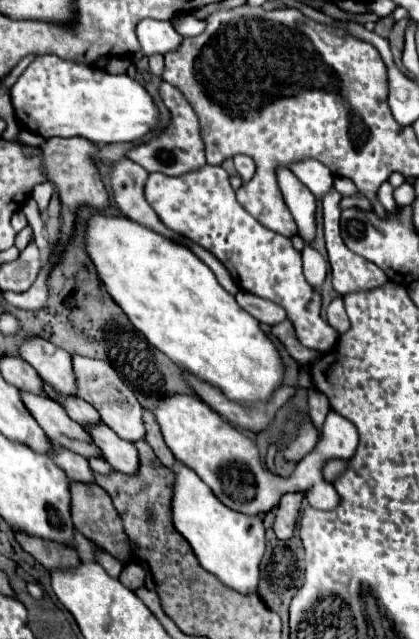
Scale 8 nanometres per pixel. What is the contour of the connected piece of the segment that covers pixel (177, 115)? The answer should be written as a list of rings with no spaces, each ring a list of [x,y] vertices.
[[[168,82],[160,84],[160,94],[162,94],[164,104],[172,112],[172,122],[164,134],[160,134],[158,138],[152,138],[150,142],[140,144],[134,150],[130,150],[128,158],[134,160],[136,164],[144,166],[148,172],[162,172],[168,176],[182,176],[186,172],[200,170],[206,164],[206,156],[204,156],[204,142],[200,138],[200,124],[198,124],[194,110],[184,100],[184,96]]]

